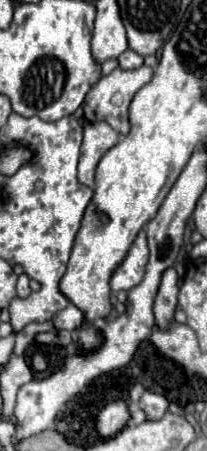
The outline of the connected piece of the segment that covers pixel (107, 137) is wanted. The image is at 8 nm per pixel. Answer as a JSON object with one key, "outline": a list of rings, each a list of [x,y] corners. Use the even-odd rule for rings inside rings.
{"outline":[[[95,122],[85,126],[85,138],[79,156],[79,182],[93,188],[95,168],[103,154],[113,148],[119,140],[119,134],[107,122]]]}

